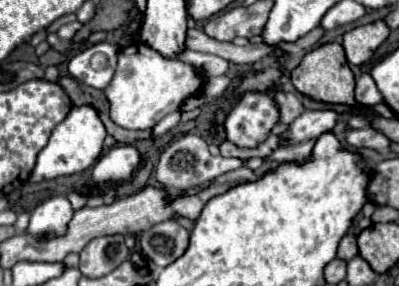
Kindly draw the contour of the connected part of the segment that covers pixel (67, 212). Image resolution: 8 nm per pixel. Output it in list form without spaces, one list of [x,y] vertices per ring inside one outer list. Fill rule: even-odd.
[[[51,197],[43,203],[39,203],[31,211],[31,221],[27,227],[27,233],[35,237],[47,237],[47,235],[63,235],[67,229],[67,223],[73,217],[73,207],[67,201],[67,197]]]

